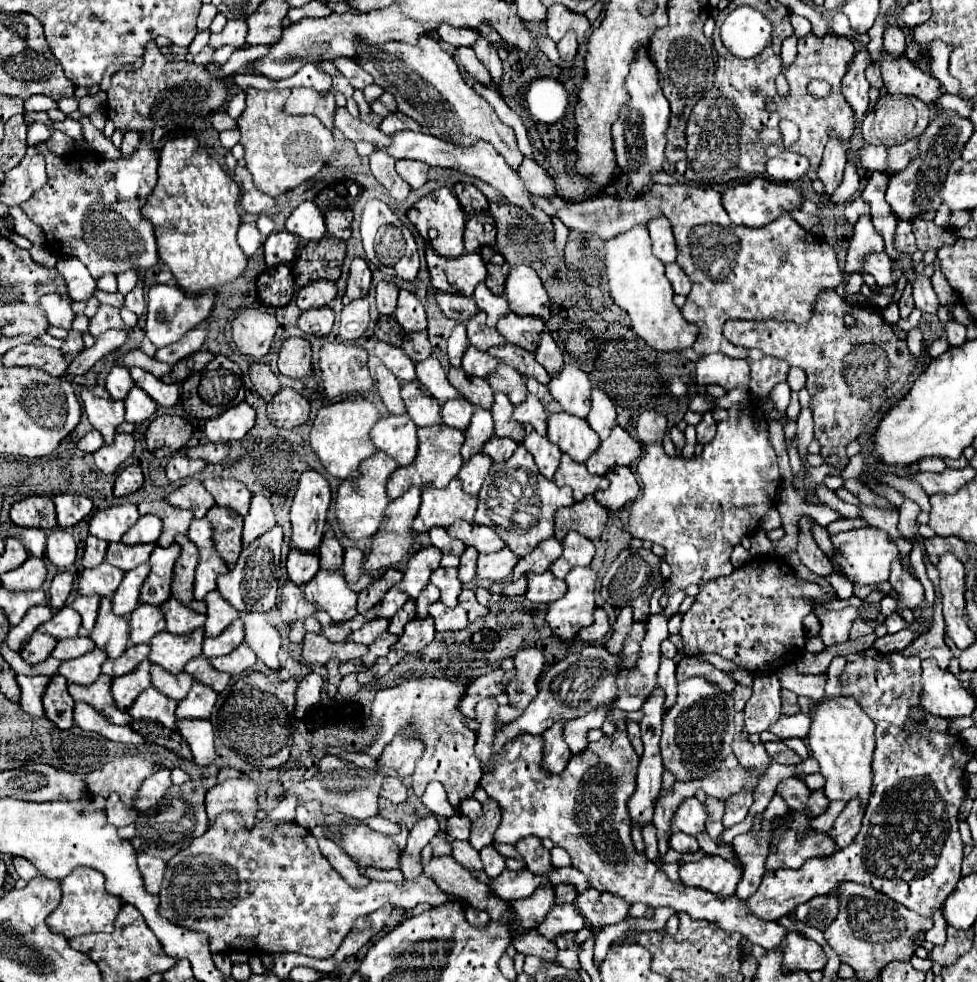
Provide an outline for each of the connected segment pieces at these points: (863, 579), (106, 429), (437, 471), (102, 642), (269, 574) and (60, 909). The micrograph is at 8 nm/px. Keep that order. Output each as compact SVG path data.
M856 528L830 536L830 540L834 546L834 562L838 564L840 574L856 586L878 586L886 582L890 576L892 560L900 556L896 544L888 540L888 532L880 528Z
M104 386L82 390L82 402L90 424L104 436L106 444L112 444L116 426L124 422L124 402L112 400Z
M434 424L434 426L426 426L426 428L418 428L418 454L414 458L412 464L408 466L400 466L394 470L394 474L390 474L388 484L386 484L386 494L390 500L400 498L410 486L436 486L436 488L444 488L452 478L456 478L460 466L462 466L462 456L460 456L460 448L464 444L464 434L460 430L454 430L446 424Z
M102 598L100 610L98 610L98 620L90 634L96 648L104 650L108 654L108 658L118 658L128 648L128 642L130 642L128 636L130 636L128 620L122 616L116 616L112 612L110 598Z
M274 526L262 538L246 546L234 566L234 570L218 578L218 592L228 600L238 612L268 612L276 604L278 580L280 580L280 546L282 546L282 528Z
M78 868L70 876L66 876L60 884L62 884L62 900L46 920L50 930L66 936L68 940L74 936L82 936L82 934L112 932L114 930L114 920L122 908L122 902L120 902L120 898L106 894L102 874L98 874L96 870Z

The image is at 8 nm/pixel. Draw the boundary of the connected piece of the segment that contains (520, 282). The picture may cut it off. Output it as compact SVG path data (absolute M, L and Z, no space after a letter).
M530 266L510 268L506 280L508 306L518 316L536 316L542 322L550 318L550 298L534 270Z

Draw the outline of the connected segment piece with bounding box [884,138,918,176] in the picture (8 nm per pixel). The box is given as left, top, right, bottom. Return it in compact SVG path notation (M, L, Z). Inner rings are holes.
M914 138L914 140L908 140L908 142L904 142L904 144L896 144L896 146L888 146L886 148L886 152L888 152L888 156L886 156L886 162L888 162L888 168L884 170L884 174L888 174L888 176L892 176L894 172L900 172L900 170L904 170L906 166L908 166L908 162L914 158L914 154L918 154L918 138Z

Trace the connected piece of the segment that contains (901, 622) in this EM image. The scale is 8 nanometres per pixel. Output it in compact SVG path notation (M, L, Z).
M892 614L892 616L886 618L886 626L888 626L888 634L896 634L896 632L908 628L908 622L906 622L902 616Z

